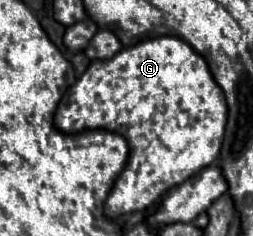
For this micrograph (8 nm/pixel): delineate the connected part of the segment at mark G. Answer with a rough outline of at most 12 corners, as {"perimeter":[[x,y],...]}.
{"perimeter":[[153,37],[93,61],[53,123],[127,141],[105,217],[217,161],[205,59]]}

